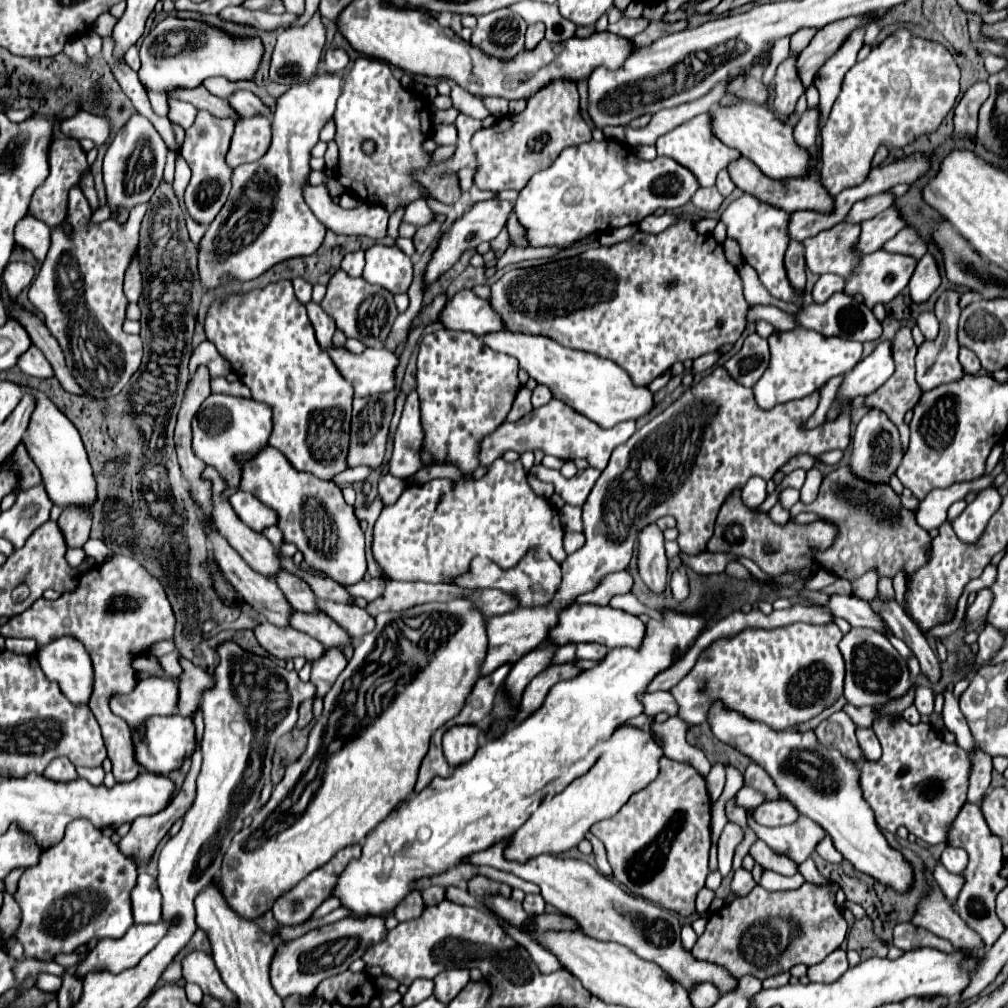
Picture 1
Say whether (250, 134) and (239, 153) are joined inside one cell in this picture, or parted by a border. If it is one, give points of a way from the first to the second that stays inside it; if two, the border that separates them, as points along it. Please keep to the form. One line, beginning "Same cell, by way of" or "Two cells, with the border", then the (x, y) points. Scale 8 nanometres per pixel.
Same cell, by way of (238, 141)

